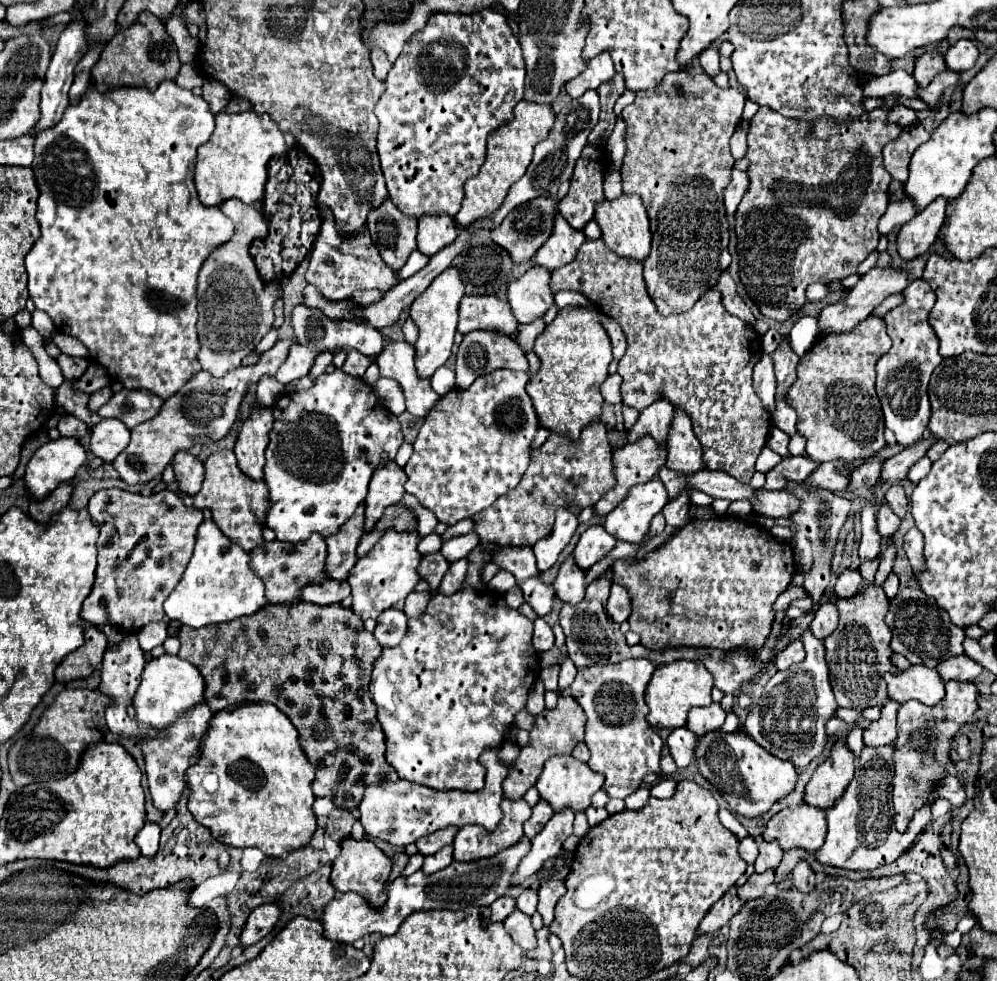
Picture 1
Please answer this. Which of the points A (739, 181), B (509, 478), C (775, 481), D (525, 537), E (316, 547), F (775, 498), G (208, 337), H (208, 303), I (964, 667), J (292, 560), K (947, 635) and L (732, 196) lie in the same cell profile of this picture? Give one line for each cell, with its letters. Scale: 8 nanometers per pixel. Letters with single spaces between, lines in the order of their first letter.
A L
B
C
D
E J
F
G H
I
K

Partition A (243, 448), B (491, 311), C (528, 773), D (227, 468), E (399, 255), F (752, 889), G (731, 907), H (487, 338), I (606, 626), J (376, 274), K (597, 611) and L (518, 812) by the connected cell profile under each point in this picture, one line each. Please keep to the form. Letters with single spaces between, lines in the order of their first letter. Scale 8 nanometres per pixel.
A
B
C
D
E
F
G
H
I K
J
L

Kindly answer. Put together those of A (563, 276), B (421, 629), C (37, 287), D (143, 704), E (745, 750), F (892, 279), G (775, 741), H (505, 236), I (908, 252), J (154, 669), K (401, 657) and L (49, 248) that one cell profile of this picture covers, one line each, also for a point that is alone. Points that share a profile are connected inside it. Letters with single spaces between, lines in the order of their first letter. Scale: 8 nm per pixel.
A
B K
C L
D J
E
F
G
H
I

